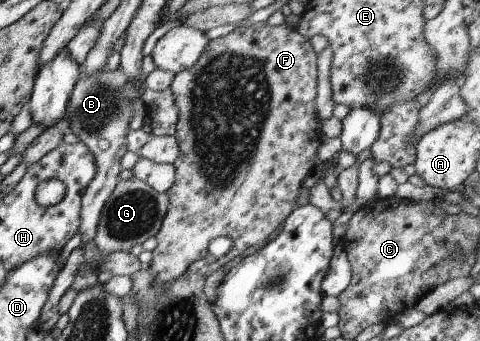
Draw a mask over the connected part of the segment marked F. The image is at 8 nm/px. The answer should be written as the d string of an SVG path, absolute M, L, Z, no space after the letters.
M262 22L255 26L237 27L225 36L210 39L204 52L200 54L198 60L190 68L173 74L169 89L173 96L174 106L178 110L173 136L177 140L179 151L178 158L173 162L174 180L165 192L168 197L168 208L166 208L166 214L164 214L160 228L155 234L156 246L151 251L152 258L147 268L148 272L154 276L154 284L166 286L174 278L178 278L180 274L188 271L189 264L206 256L206 246L210 244L210 240L214 240L217 236L230 238L232 255L242 254L246 248L266 240L276 230L277 225L293 211L292 208L298 197L302 180L308 174L312 174L312 170L320 164L320 161L316 158L316 148L320 146L324 139L318 130L320 120L317 118L316 110L314 110L316 56L317 54L312 50L309 39L298 34L294 27L289 27L283 23L270 26Z

